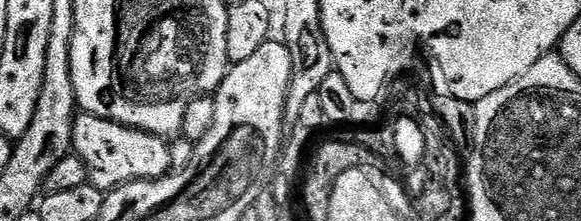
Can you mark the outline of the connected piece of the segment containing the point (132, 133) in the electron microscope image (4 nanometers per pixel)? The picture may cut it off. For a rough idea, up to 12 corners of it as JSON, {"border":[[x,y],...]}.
{"border":[[76,117],[71,148],[104,192],[172,173],[158,134]]}

